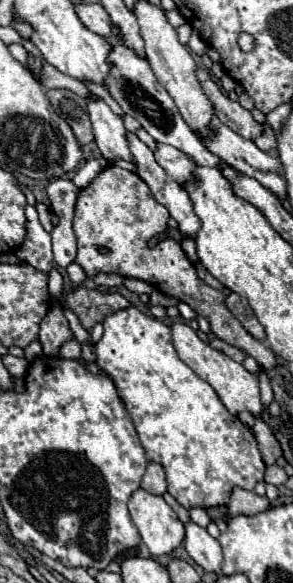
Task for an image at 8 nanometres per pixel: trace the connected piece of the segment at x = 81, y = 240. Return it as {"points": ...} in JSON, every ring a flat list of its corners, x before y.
{"points":[[108,166,96,176,90,186,78,194,74,216,74,232,78,238,76,262,86,270,90,278,100,272,114,272,124,278,140,278,160,292,186,302,196,314,210,320,210,330,216,334,216,338,244,350,262,368,276,368,276,354,264,342,256,340,242,328,236,316,224,306,226,296,220,290,210,288,198,278,194,264,188,260,180,244,174,240,164,240,158,246,148,246,148,240,152,236,166,230,166,222,168,210,154,200,144,180,120,166]]}

